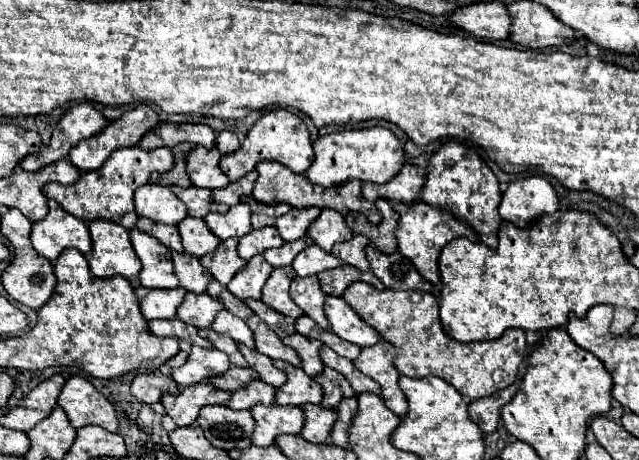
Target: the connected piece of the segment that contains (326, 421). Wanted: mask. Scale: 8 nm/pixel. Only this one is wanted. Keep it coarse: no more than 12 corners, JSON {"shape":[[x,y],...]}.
{"shape":[[305,404],[301,436],[313,444],[327,442],[335,412]]}

